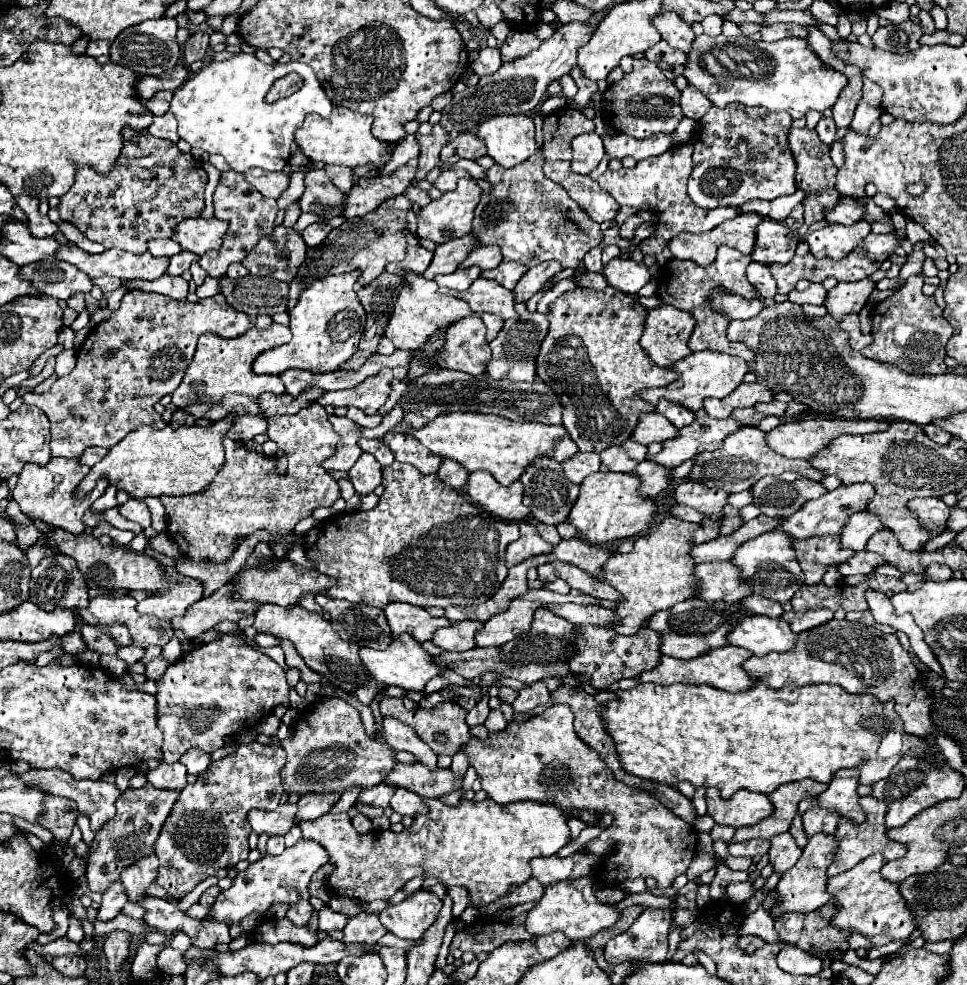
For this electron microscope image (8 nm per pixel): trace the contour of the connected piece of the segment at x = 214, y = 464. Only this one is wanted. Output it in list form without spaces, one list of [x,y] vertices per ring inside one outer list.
[[[229,414],[227,418],[223,418],[223,420],[219,420],[211,426],[179,426],[179,428],[173,428],[173,426],[167,424],[163,430],[159,430],[159,428],[137,428],[137,430],[129,432],[129,436],[125,436],[125,440],[121,440],[119,444],[109,448],[107,456],[101,462],[91,466],[85,480],[81,480],[81,486],[77,486],[77,496],[89,496],[89,492],[95,488],[95,482],[101,476],[105,476],[111,486],[117,486],[117,490],[125,490],[131,498],[137,498],[137,500],[143,500],[147,496],[183,496],[183,494],[201,492],[213,480],[213,476],[221,470],[221,466],[225,462],[221,438],[231,428],[233,418],[235,416]]]

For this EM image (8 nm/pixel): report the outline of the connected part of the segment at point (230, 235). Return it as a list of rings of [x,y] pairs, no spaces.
[[[229,170],[229,172],[221,174],[221,180],[215,190],[215,204],[217,204],[217,216],[229,222],[229,232],[225,232],[225,240],[223,240],[221,248],[213,250],[213,252],[205,252],[205,256],[201,256],[201,260],[199,260],[199,264],[209,276],[219,278],[219,276],[225,276],[227,266],[231,262],[243,260],[247,256],[247,252],[259,242],[259,238],[267,236],[273,230],[275,216],[277,216],[277,202],[261,196],[261,192],[257,192],[241,174]]]

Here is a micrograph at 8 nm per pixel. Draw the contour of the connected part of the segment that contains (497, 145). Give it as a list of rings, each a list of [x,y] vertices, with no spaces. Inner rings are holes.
[[[493,116],[479,126],[487,154],[501,166],[513,168],[525,162],[537,148],[531,116]]]

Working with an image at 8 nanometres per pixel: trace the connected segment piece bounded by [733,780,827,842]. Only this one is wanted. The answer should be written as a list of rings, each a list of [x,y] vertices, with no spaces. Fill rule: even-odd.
[[[801,780],[801,782],[789,782],[785,786],[779,786],[769,794],[769,800],[773,804],[773,816],[757,822],[755,826],[739,828],[733,836],[733,842],[743,842],[749,838],[771,838],[777,834],[783,834],[789,830],[793,816],[797,814],[797,804],[803,798],[809,798],[817,792],[823,792],[827,786],[813,780]]]

